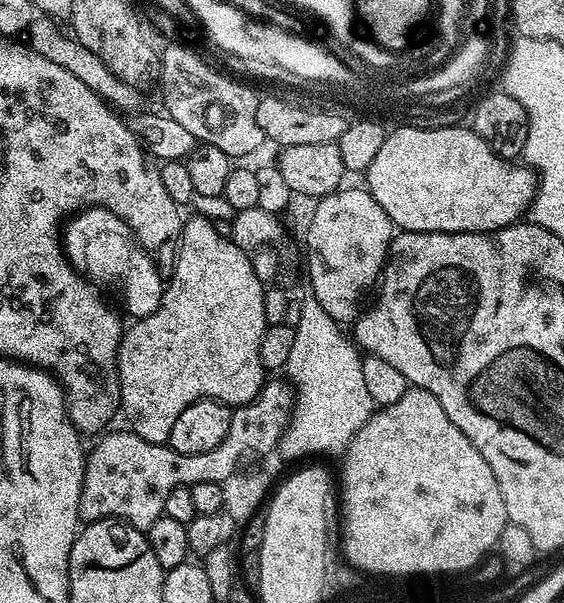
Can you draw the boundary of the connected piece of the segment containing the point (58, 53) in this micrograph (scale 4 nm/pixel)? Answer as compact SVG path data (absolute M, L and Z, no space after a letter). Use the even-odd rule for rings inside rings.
M37 16L33 19L27 31L28 45L37 52L38 55L44 56L53 64L58 64L61 68L65 68L67 72L73 73L77 80L81 80L91 91L103 99L108 105L122 113L136 113L142 109L143 98L142 91L133 85L125 84L117 76L113 76L108 70L108 66L84 46L71 37L68 33L63 34L60 23L46 16ZM125 111L125 112L124 112Z

